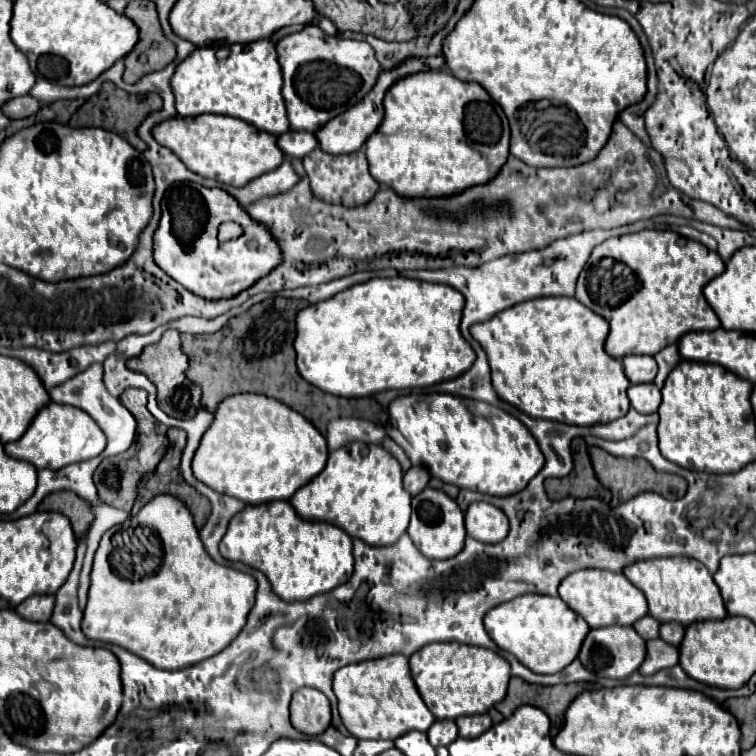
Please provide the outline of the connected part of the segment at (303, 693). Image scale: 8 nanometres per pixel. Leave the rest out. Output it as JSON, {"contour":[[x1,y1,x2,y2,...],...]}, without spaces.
{"contour":[[301,688,291,700,291,724,307,736,319,736,331,724,331,704,315,688]]}

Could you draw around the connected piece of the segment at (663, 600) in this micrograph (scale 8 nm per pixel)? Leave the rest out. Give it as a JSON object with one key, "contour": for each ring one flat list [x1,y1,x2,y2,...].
{"contour":[[673,556,637,560,625,566,623,574,645,594,649,602,649,614,659,622,679,622,687,626,689,622,721,620,727,616,723,598,713,576,695,558]]}

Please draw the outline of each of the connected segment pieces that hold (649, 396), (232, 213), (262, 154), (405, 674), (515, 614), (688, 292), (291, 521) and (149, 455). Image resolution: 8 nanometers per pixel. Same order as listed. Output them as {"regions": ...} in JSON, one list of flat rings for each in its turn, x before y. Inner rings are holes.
{"regions":[[[655,384,629,386,627,396,631,400,631,406,641,414,653,414,661,404,661,390]],[[185,182,173,186,163,198,163,216,155,234,155,262,193,294,205,300,221,300,237,296,279,266,281,248,269,228,253,220,231,194,221,188],[229,220,241,224,245,232,237,240,219,242,217,230]],[[193,116,193,118,171,118,153,128,155,140,175,152,181,162,203,178,213,178,229,186,245,186,251,180,259,178,281,166,285,154,277,146,277,138,267,134,239,118,233,116]],[[401,654,365,660,337,670,333,692,339,702,341,720,349,734,357,740,395,740,411,730,427,732,435,722,415,688,409,662]],[[539,594,517,596,509,602,503,602,501,606,495,606,493,610,489,610,483,624,491,640,501,650,513,654,535,674,561,672,577,658,579,648,589,632,587,622,579,614,575,614,561,598]],[[641,230,605,240,591,252,577,278,575,298,595,314,607,318,611,330,605,350,609,356,657,354,635,350,663,350,675,344,681,334,721,326,703,296,703,288,723,270,725,262,721,256,701,246,701,242,693,242,671,230]],[[265,502,265,504,249,504,251,508,245,508,229,522,227,534,223,536,219,550,225,560,231,562,243,562,255,570,261,570,267,580,271,582,271,588,277,596,283,600,309,600,311,596,331,592,339,584,347,582,353,574,353,540,337,526,327,522,307,522,297,518,297,512,293,506,283,502]],[[129,388,121,394,121,402,125,408,129,408,129,412,135,416,137,420,137,438,133,442,133,446,125,452,129,456,113,456,113,458,105,458,99,468,97,468,97,478,103,478,103,484,99,492,99,498,105,502,105,504,111,504,113,508,121,508,121,510,131,510,135,498,137,498,137,486,139,486,139,480,145,472,149,470,155,470,157,464,161,462,165,450,167,450,167,428,157,422,153,418,153,414,147,410,147,392,145,390,139,390,139,388]]]}

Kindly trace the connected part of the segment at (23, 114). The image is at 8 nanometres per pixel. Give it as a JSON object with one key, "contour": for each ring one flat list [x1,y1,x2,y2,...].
{"contour":[[21,96,21,98,13,98,9,100,3,110,5,114,9,114,9,118,27,118,27,116,33,116,41,110,41,102,35,100,33,96]]}

